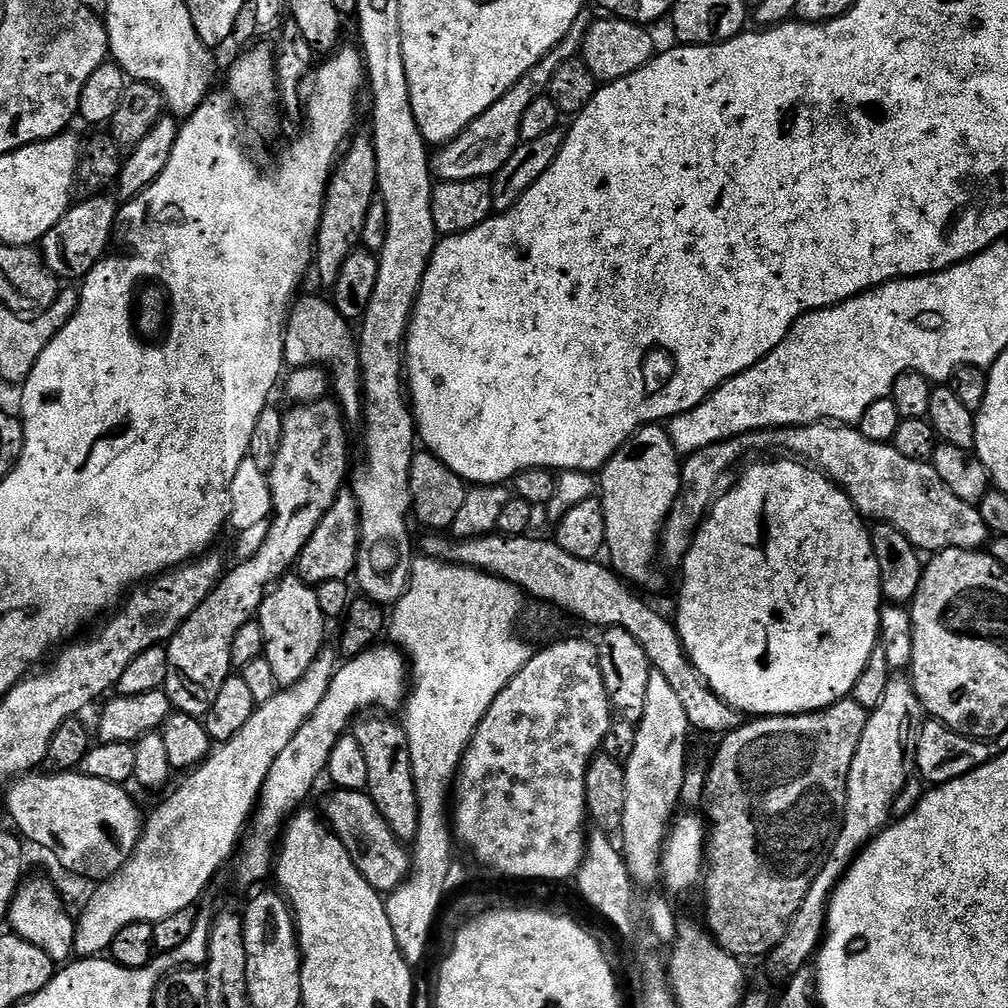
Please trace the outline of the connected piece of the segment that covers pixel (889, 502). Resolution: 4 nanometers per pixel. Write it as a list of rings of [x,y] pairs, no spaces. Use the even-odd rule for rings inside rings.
[[[825,422],[805,424],[803,428],[745,432],[735,440],[711,444],[687,457],[680,469],[680,493],[670,514],[664,519],[658,543],[659,555],[670,567],[679,569],[683,565],[684,556],[696,537],[696,529],[708,515],[708,509],[717,495],[716,487],[720,479],[747,452],[764,454],[767,448],[781,448],[784,451],[781,453],[799,458],[823,472],[848,495],[861,516],[872,522],[894,526],[921,553],[935,554],[946,548],[980,550],[989,543],[990,533],[982,522],[979,507],[962,502],[962,498],[954,498],[954,494],[946,490],[942,478],[938,478],[932,469],[931,463],[906,458],[906,454],[898,454],[891,443],[870,442],[860,433],[859,427]]]

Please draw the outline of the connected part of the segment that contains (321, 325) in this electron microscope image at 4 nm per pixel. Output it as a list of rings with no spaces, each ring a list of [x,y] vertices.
[[[303,296],[291,305],[288,323],[284,325],[284,363],[292,370],[332,364],[331,395],[345,421],[359,421],[364,410],[364,383],[360,381],[360,349],[353,325],[345,320],[331,299]]]

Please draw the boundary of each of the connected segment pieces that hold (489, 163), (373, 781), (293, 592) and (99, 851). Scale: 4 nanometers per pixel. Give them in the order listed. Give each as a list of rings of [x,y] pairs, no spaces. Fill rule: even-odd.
[[[581,14],[574,26],[570,26],[567,34],[552,47],[552,51],[547,52],[526,74],[522,74],[522,78],[518,78],[518,82],[514,82],[514,86],[510,86],[510,90],[506,90],[506,94],[502,94],[502,98],[498,98],[498,102],[494,102],[490,110],[474,118],[474,122],[470,122],[470,126],[460,131],[449,144],[441,144],[431,153],[430,167],[437,181],[483,180],[495,176],[498,170],[502,170],[506,158],[510,158],[510,154],[514,154],[514,150],[522,142],[522,113],[530,107],[530,102],[534,102],[534,98],[547,93],[550,78],[554,78],[554,70],[558,70],[562,62],[577,59],[578,53],[583,49],[584,35],[588,33],[589,23],[589,17]]]
[[[368,714],[355,721],[354,735],[358,738],[358,746],[362,746],[362,755],[366,757],[366,795],[372,799],[378,814],[382,814],[386,826],[390,826],[393,834],[402,842],[412,842],[415,838],[419,810],[415,800],[410,742],[403,727],[397,721],[395,724],[387,715]]]
[[[289,574],[279,581],[265,596],[258,621],[264,635],[263,659],[270,662],[277,685],[296,684],[310,670],[316,655],[324,642],[322,606],[318,606],[318,594],[313,585],[306,583],[295,574]]]
[[[79,770],[71,772],[58,772],[55,774],[25,774],[12,781],[6,789],[8,795],[8,816],[16,823],[15,831],[19,833],[25,841],[33,840],[36,844],[41,844],[48,852],[56,855],[56,860],[68,872],[73,872],[76,876],[89,876],[92,882],[100,882],[105,878],[110,878],[115,872],[122,867],[132,856],[132,851],[136,849],[136,844],[140,840],[142,831],[142,812],[140,816],[140,808],[132,801],[132,796],[128,793],[127,787],[111,784],[110,782],[102,782],[102,778],[90,778],[83,776]]]

